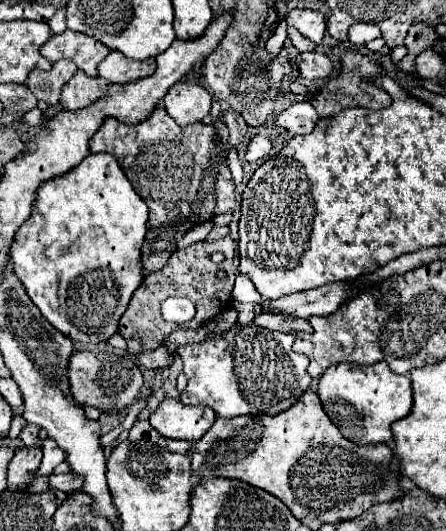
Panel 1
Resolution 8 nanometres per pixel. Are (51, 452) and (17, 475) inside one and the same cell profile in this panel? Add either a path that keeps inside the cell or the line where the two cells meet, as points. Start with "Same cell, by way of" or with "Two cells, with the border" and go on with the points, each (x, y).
Two cells, with the border (34, 478), (34, 476), (32, 476), (32, 472), (35, 472), (40, 467), (43, 458), (42, 446)

